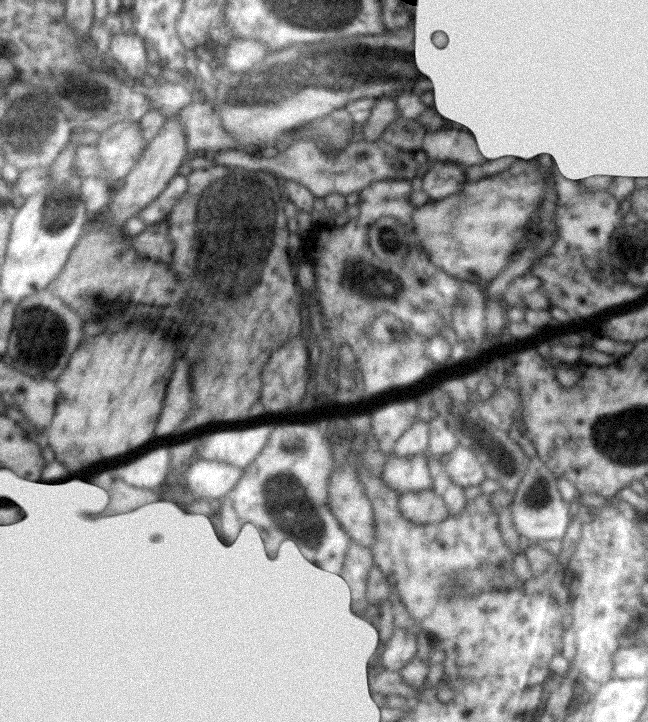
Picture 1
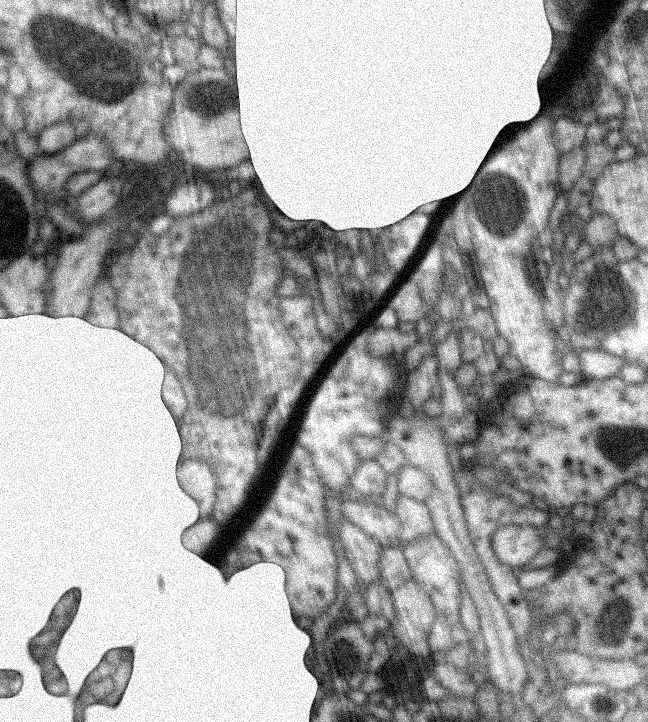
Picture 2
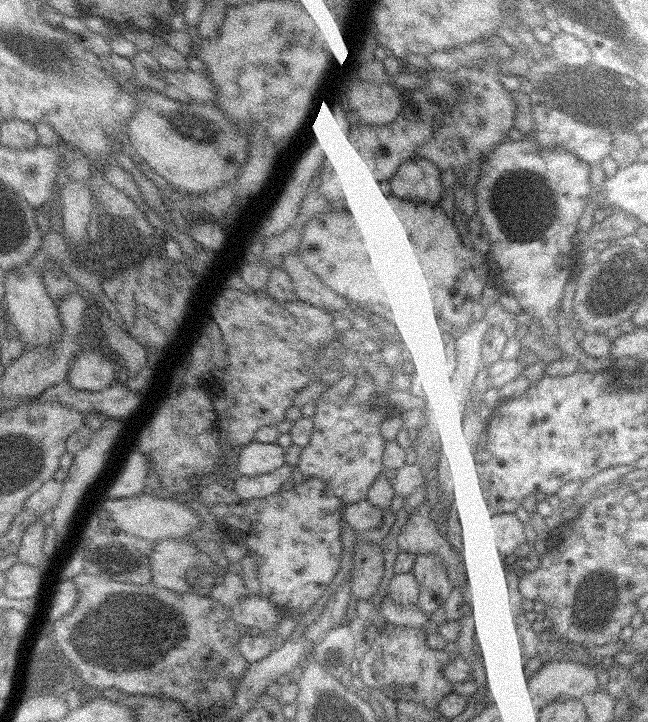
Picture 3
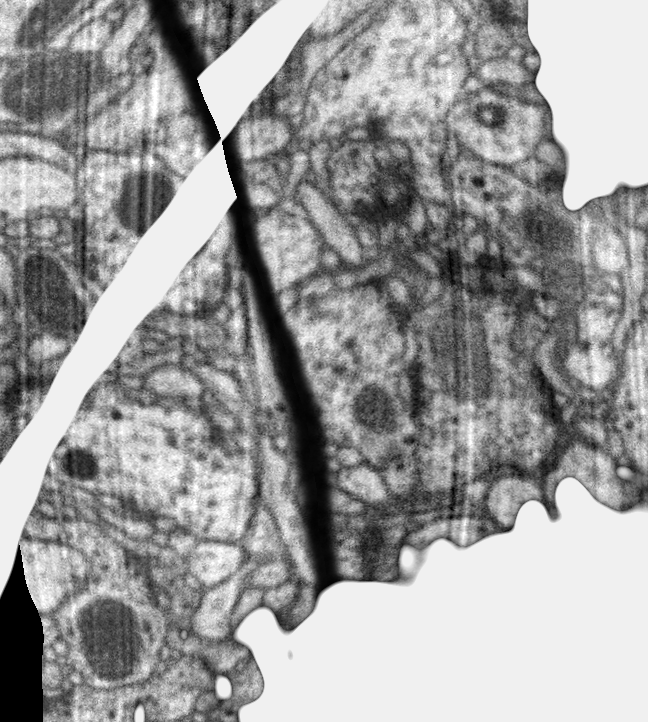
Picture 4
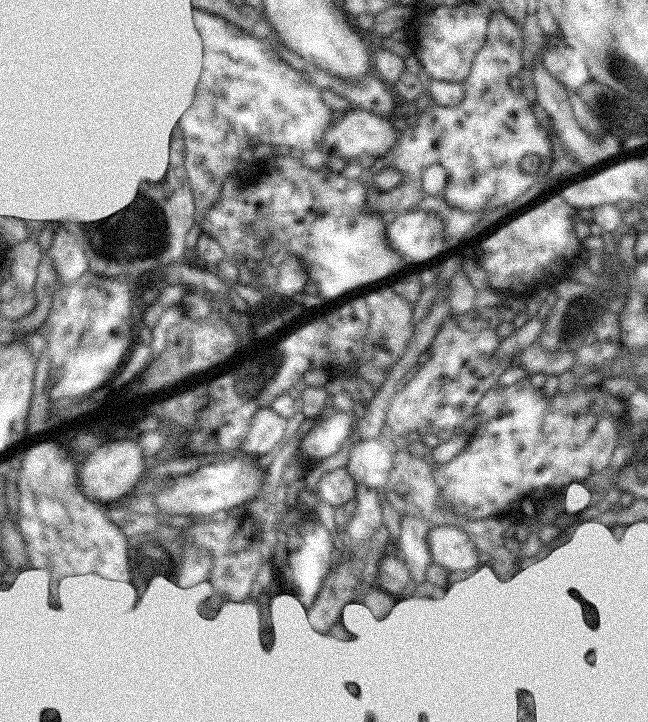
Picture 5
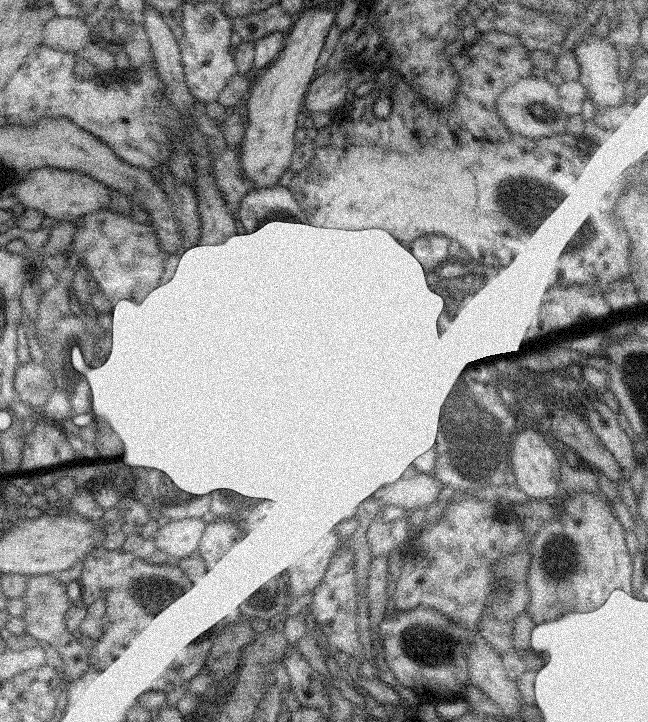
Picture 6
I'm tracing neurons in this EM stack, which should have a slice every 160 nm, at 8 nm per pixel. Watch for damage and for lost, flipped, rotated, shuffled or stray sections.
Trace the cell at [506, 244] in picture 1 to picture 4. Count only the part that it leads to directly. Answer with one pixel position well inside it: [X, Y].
[280, 251]

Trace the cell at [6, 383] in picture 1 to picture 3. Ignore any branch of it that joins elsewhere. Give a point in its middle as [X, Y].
[91, 371]

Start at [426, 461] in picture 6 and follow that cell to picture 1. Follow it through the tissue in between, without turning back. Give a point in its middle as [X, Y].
[242, 442]

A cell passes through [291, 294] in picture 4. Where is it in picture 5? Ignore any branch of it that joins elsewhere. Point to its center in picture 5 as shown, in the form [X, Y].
[390, 335]

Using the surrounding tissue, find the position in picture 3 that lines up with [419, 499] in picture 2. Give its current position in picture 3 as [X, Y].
[422, 498]

